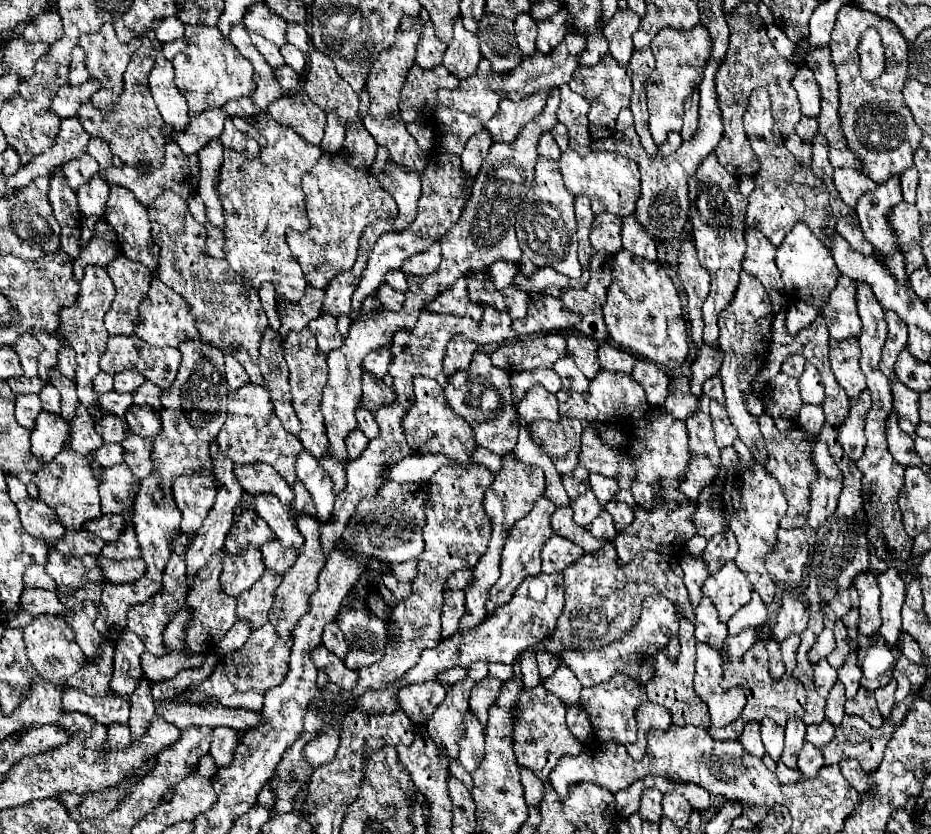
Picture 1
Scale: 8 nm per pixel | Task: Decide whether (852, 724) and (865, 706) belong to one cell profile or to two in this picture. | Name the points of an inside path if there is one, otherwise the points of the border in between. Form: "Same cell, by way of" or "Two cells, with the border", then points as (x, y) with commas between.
Two cells, with the border (846, 714), (859, 715), (859, 717), (865, 719), (873, 727), (881, 727), (885, 719)

